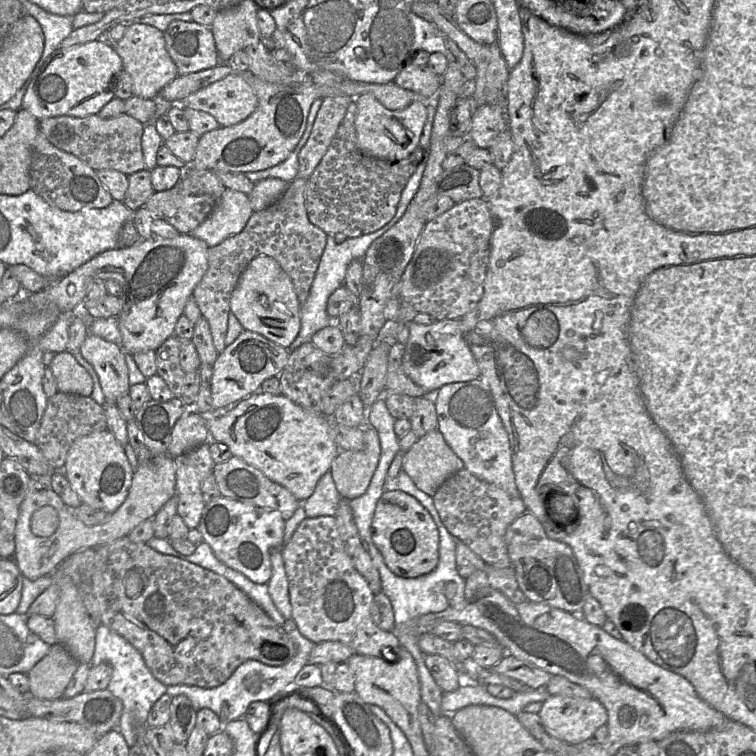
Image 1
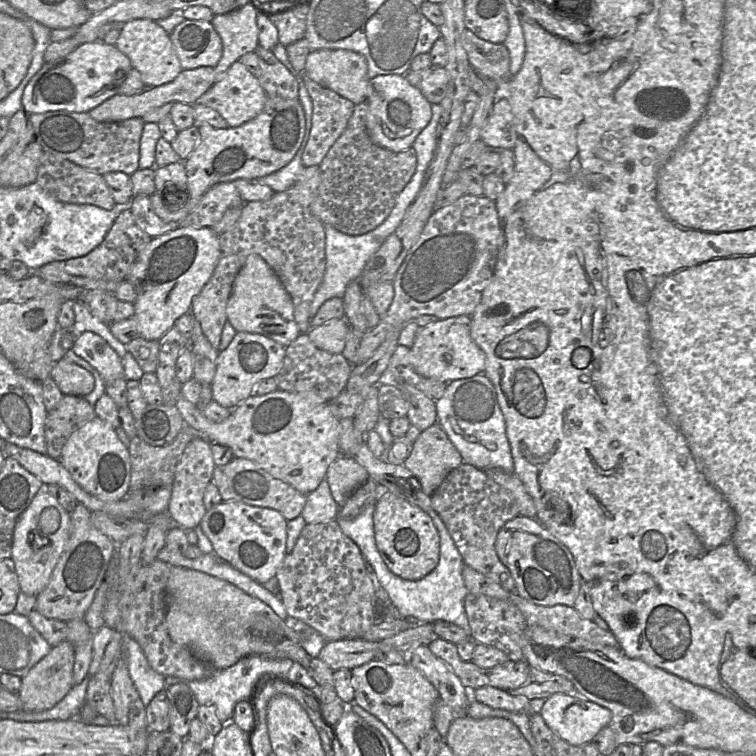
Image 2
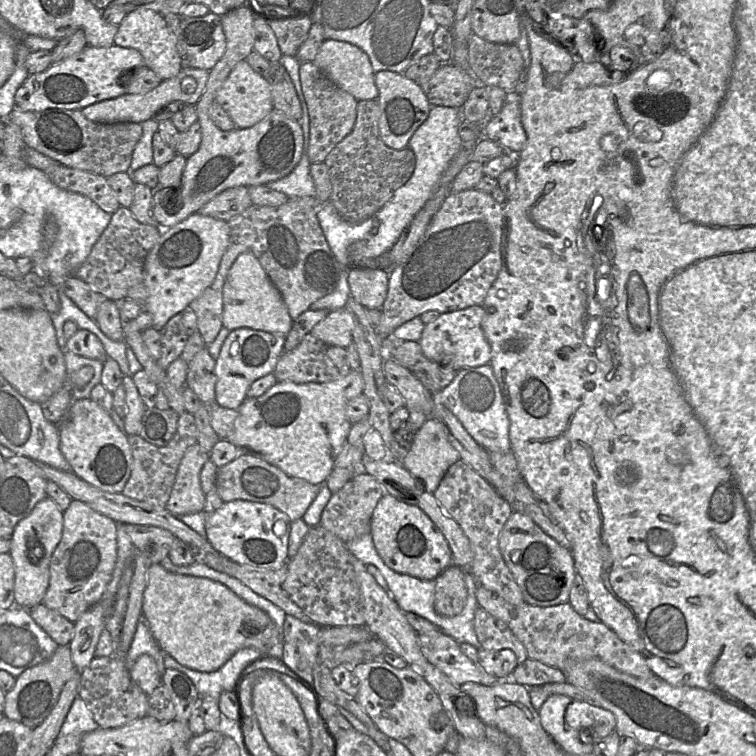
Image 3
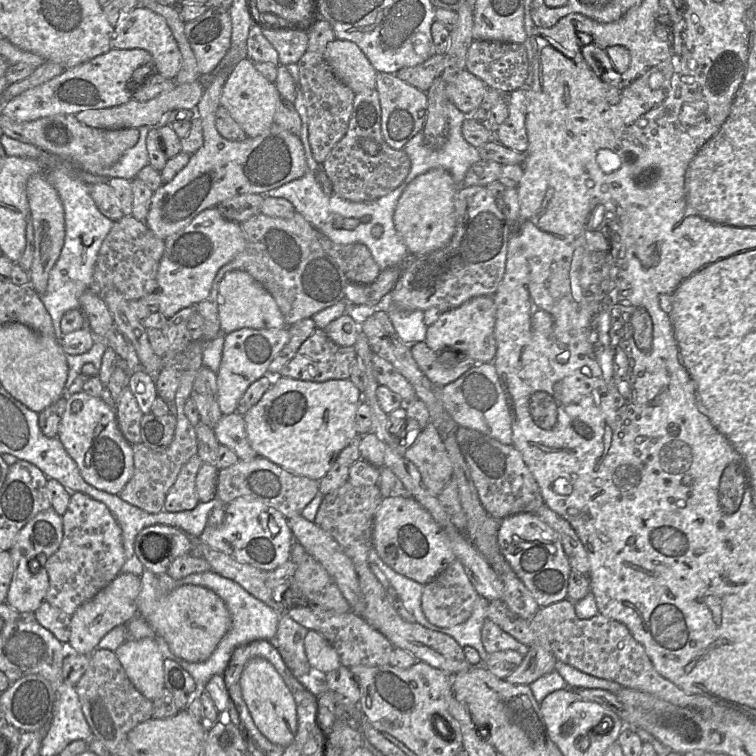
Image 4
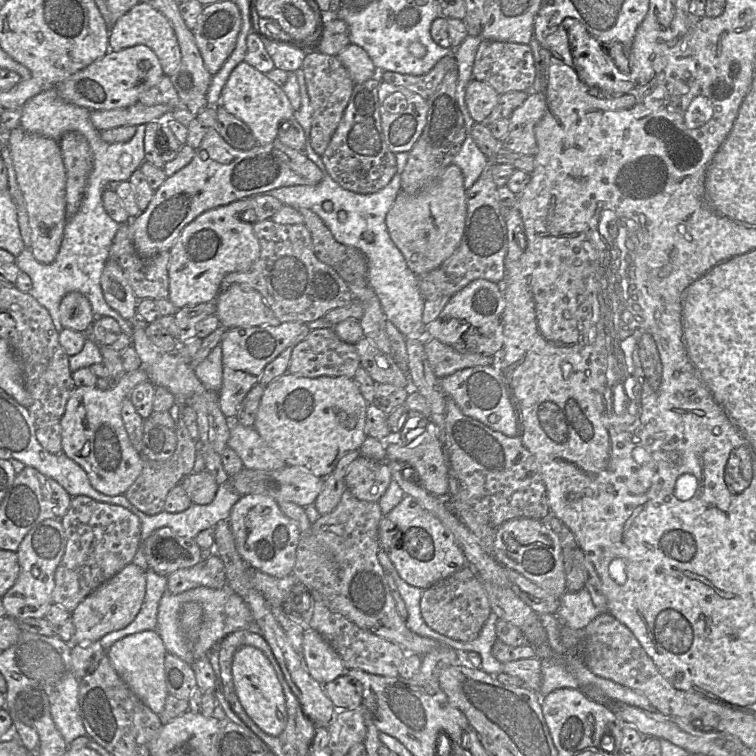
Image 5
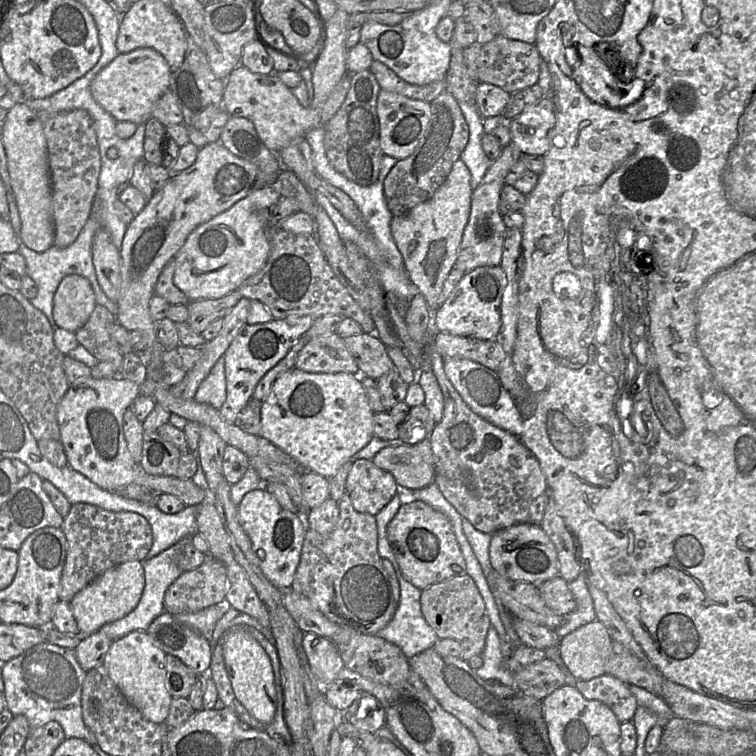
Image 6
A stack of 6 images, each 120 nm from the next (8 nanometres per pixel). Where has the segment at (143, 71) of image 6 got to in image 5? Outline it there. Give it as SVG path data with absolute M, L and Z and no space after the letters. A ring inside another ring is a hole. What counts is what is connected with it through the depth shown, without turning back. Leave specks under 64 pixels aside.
M136 45L118 52L108 51L102 58L69 76L61 83L55 85L55 87L59 96L68 103L85 107L89 110L111 110L125 108L136 104L139 101L140 96L157 85L163 76L164 72L155 52L145 45ZM143 61L150 62L150 68L148 70L143 70L141 68L141 63Z

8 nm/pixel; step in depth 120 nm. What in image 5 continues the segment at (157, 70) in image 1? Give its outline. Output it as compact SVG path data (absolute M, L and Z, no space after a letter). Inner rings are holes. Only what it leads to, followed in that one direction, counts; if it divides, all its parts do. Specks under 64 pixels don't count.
M139 2L121 16L109 33L109 51L118 52L136 45L145 45L155 52L164 75L174 74L181 63L181 50L171 23L160 11L144 2Z

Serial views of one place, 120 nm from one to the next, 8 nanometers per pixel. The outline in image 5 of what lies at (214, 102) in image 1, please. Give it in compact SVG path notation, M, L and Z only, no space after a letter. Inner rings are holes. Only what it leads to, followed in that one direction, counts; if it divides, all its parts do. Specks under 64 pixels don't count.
M245 61L231 72L222 89L220 105L250 128L259 145L278 140L280 124L294 117L295 113L282 88Z

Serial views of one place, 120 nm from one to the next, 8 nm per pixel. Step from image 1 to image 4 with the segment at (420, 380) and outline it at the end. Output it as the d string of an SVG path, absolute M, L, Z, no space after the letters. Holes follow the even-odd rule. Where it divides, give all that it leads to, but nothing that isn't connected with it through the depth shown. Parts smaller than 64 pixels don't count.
M474 297L456 308L442 311L438 319L427 327L425 342L444 367L492 363L496 356L495 322L494 297Z

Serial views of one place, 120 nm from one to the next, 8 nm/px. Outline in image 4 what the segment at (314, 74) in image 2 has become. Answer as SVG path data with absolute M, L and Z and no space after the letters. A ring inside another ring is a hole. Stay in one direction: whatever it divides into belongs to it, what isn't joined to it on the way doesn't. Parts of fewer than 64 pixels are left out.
M335 39L323 56L335 76L355 94L375 88L377 71L354 42Z

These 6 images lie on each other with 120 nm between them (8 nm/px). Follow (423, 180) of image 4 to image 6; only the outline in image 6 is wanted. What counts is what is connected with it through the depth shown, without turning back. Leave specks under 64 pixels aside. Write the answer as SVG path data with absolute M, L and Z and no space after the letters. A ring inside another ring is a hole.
M458 159L434 195L416 205L406 214L393 216L390 222L392 237L404 261L404 268L416 291L424 295L429 310L439 308L439 296L444 281L456 262L464 229L471 208L471 175Z

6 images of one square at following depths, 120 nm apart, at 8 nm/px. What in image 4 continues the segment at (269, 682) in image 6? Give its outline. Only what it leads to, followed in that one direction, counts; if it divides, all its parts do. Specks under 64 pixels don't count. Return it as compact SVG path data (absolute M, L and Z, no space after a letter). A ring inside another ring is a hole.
M264 658L251 659L240 677L243 700L258 730L273 744L286 748L297 733L295 700L274 666Z

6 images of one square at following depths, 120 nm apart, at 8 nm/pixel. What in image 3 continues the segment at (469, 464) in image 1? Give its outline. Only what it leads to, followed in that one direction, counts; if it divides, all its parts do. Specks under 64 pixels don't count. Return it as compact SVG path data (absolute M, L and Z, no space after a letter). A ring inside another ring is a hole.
M490 364L458 371L454 380L440 391L440 400L487 452L511 451L510 420L499 383Z

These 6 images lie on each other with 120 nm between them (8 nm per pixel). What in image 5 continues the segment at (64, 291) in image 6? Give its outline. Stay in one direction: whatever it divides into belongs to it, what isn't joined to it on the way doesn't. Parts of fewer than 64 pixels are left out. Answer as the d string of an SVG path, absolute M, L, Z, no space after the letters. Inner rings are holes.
M70 292L64 296L59 314L63 328L78 332L86 332L96 318L89 300L80 292Z

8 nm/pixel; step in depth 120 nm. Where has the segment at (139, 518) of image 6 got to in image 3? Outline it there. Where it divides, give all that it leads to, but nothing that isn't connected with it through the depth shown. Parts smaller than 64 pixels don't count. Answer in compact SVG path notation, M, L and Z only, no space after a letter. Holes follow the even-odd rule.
M72 499L63 512L63 533L50 561L49 586L42 603L75 623L98 602L111 580L117 560L117 523L93 510L80 500Z

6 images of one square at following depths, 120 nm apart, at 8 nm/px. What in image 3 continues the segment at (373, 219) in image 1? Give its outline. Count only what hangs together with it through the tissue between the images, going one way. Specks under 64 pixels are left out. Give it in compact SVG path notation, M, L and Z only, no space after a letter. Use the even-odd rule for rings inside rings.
M377 99L358 101L352 131L332 149L324 161L332 184L330 202L339 216L351 224L372 217L410 179L415 169L416 157L410 148L396 150L384 144L379 133L379 118Z

